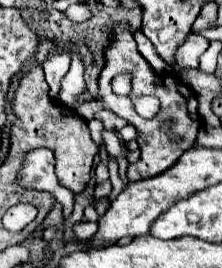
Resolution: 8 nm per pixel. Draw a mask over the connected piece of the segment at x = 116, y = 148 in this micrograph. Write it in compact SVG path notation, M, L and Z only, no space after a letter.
M103 131L103 139L105 139L105 145L107 145L107 151L109 155L117 157L117 155L123 155L127 149L125 149L125 143L119 143L119 137L115 133L109 133L109 131Z

